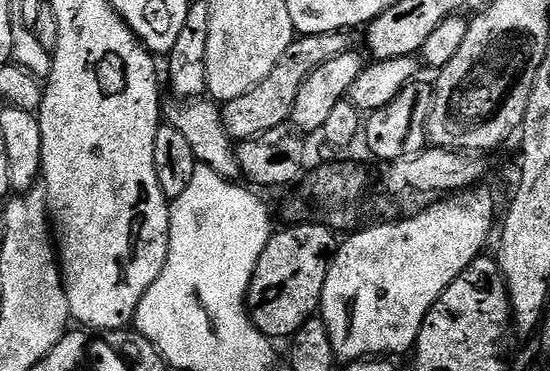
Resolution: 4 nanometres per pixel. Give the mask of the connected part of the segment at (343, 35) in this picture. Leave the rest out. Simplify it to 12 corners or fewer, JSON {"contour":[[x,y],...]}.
{"contour":[[348,32],[297,36],[274,72],[223,103],[237,143],[289,121],[298,88],[353,49]]}

